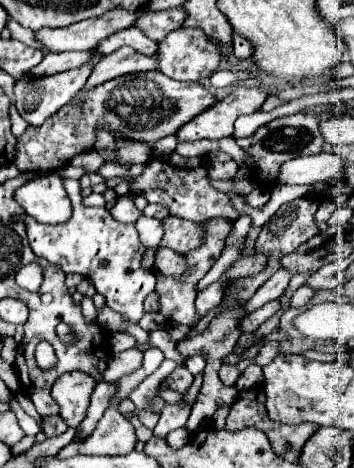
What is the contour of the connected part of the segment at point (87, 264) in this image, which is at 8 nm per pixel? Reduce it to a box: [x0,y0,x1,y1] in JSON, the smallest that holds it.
[24,179,156,345]

